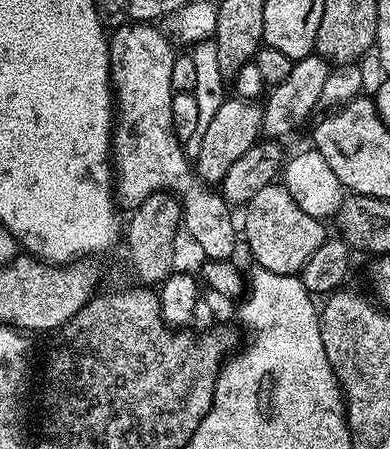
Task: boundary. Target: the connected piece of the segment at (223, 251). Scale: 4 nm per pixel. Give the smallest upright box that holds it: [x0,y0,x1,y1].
[108,23,238,262]

